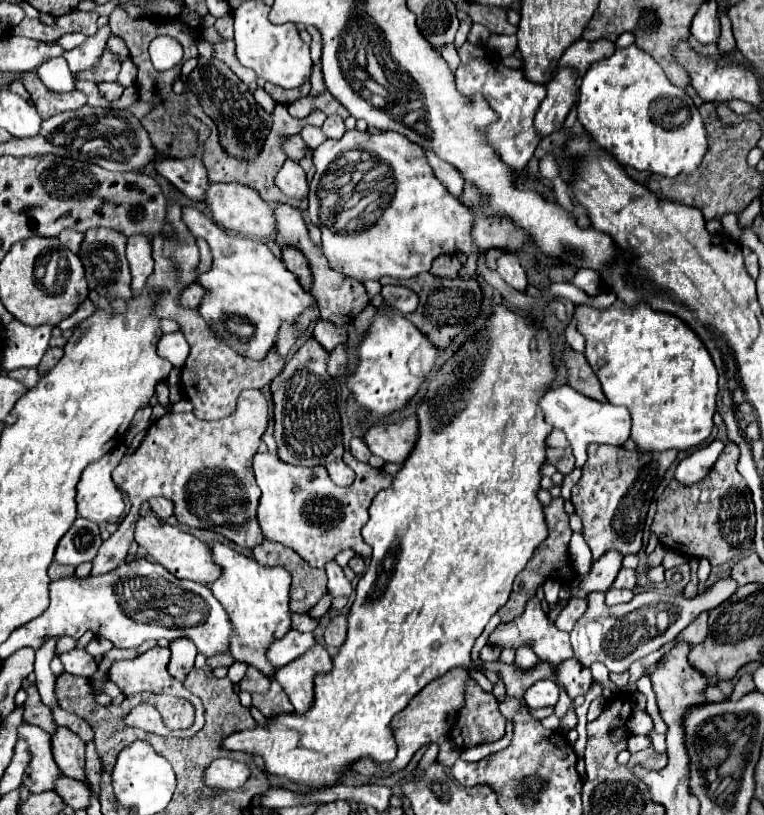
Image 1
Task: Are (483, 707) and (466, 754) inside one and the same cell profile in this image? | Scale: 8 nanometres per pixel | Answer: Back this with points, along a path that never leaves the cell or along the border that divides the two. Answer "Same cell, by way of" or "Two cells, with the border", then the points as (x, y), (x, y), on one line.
Two cells, with the border (462, 749), (473, 748), (479, 745), (482, 741), (485, 741), (487, 743), (495, 743), (501, 740), (501, 738), (503, 738), (506, 734), (506, 721)

